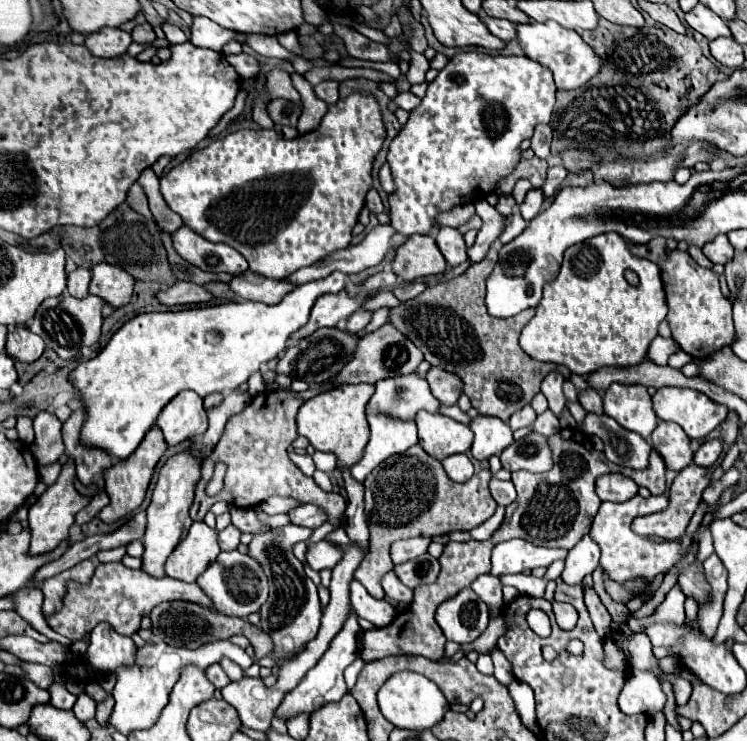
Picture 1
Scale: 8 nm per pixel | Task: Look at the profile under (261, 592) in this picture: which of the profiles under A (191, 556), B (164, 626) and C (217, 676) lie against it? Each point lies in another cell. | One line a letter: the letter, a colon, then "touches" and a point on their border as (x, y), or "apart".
A: touches (209, 566)
B: touches (230, 616)
C: apart

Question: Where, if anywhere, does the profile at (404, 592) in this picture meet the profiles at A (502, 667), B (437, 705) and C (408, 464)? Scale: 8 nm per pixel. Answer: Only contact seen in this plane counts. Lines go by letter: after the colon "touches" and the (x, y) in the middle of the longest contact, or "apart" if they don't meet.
A: apart
B: apart
C: touches (381, 580)

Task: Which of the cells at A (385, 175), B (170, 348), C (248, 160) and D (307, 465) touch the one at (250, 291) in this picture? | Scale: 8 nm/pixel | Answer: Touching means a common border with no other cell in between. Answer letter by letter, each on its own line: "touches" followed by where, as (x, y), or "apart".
A: apart
B: touches (265, 302)
C: touches (266, 276)
D: apart

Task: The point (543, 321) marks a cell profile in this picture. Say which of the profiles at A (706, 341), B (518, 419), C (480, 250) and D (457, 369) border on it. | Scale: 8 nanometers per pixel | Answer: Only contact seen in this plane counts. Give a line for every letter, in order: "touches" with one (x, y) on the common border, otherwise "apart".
A: touches (660, 275)
B: apart
C: apart
D: touches (525, 352)

